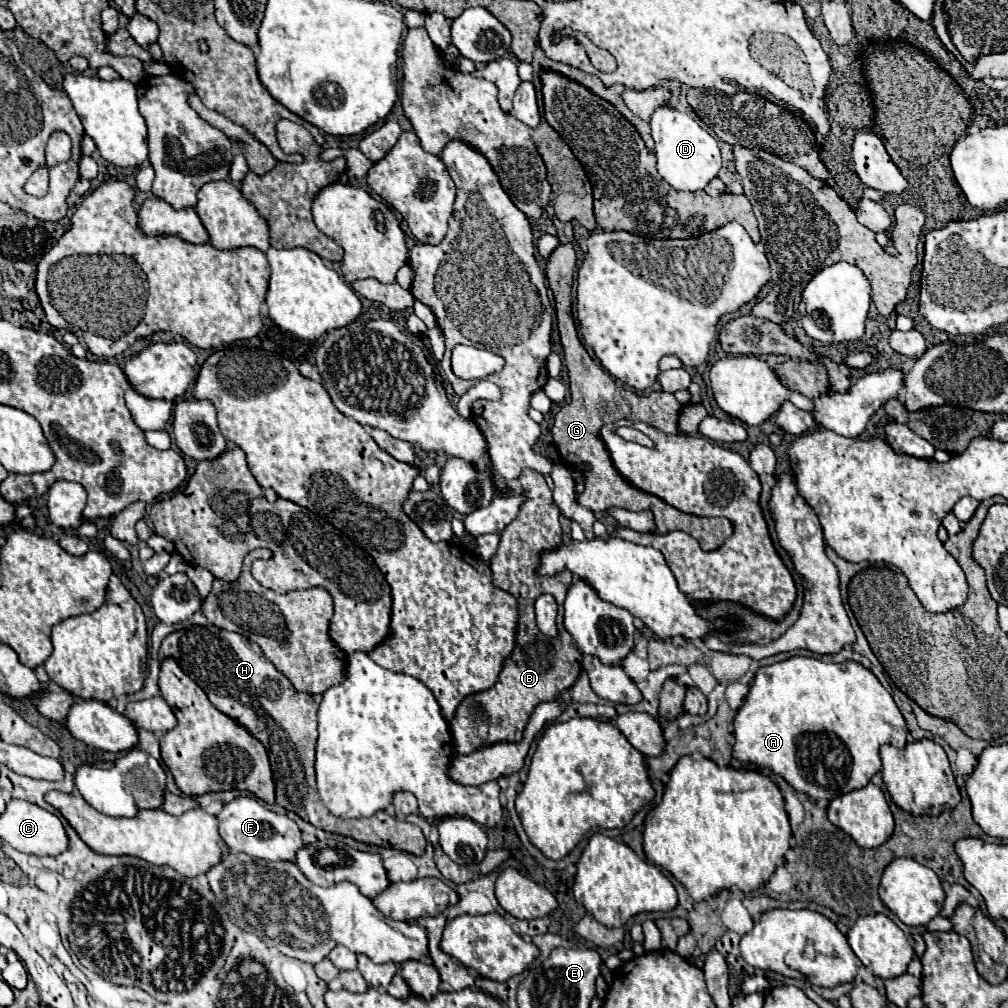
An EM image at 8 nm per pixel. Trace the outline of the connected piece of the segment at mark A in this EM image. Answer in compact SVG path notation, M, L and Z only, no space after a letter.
M793 656L789 660L759 668L747 700L737 710L733 724L733 758L771 768L795 790L805 792L813 800L833 800L835 796L867 786L871 776L881 770L879 748L883 744L903 748L909 734L905 718L899 712L895 700L871 670L859 662L837 664L807 656Z

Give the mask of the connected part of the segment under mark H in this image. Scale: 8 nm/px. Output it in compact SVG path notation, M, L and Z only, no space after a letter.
M213 624L189 626L169 634L163 640L159 648L159 660L165 658L173 658L181 666L181 670L205 690L215 708L239 720L239 724L243 724L255 738L263 742L263 746L269 752L275 776L277 804L297 812L303 820L327 832L351 836L365 844L399 848L417 856L425 852L427 842L421 828L411 822L397 820L385 810L373 814L371 818L355 818L355 820L343 820L337 816L329 818L331 812L327 812L327 808L319 800L319 792L315 786L317 710L323 696L297 692L293 684L287 680L287 676L283 676L263 656L259 644L255 644L253 640L249 640L239 632L229 632Z

